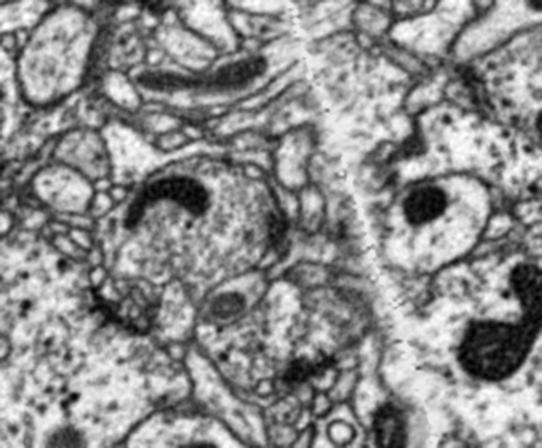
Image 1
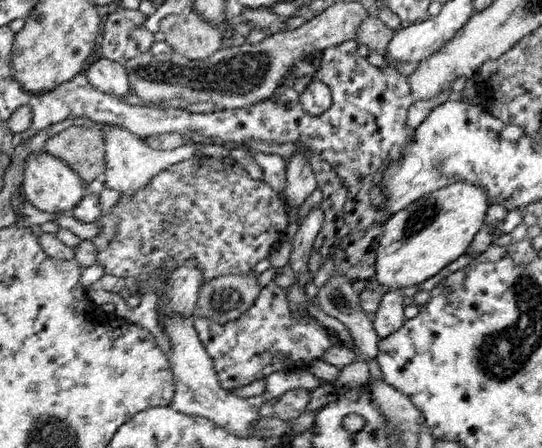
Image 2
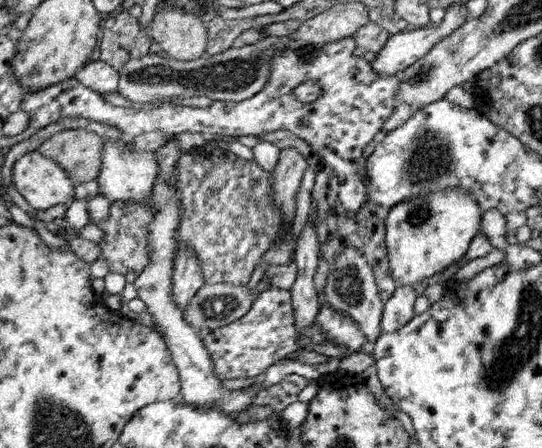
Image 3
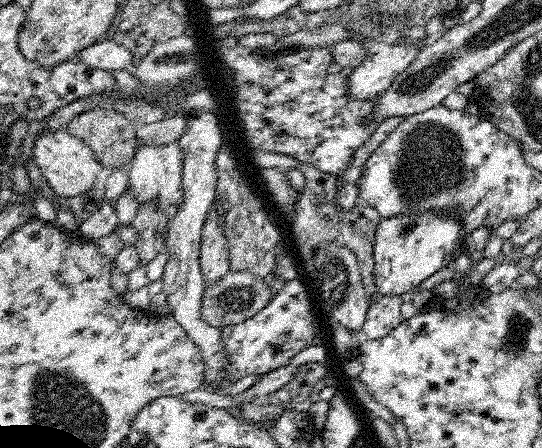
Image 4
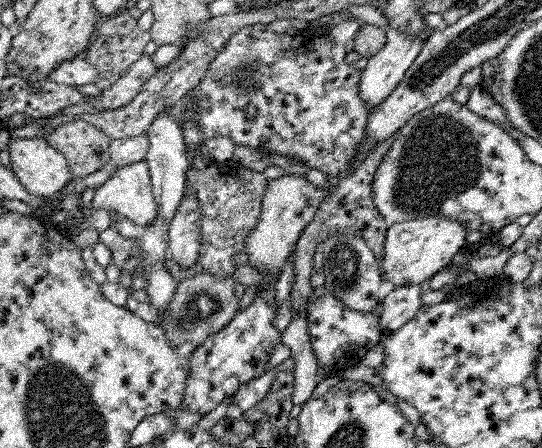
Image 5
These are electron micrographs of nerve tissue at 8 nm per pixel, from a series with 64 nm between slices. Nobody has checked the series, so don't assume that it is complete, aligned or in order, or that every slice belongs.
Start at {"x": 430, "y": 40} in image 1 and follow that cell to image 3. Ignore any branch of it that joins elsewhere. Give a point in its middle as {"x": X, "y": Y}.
{"x": 401, "y": 51}

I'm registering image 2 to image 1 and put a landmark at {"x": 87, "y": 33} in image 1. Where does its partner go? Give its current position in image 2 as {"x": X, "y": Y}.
{"x": 83, "y": 26}

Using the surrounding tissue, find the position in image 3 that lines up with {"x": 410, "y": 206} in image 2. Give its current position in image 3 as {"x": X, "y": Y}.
{"x": 406, "y": 195}

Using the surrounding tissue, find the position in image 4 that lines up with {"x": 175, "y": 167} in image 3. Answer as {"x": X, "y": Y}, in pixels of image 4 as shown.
{"x": 207, "y": 153}

